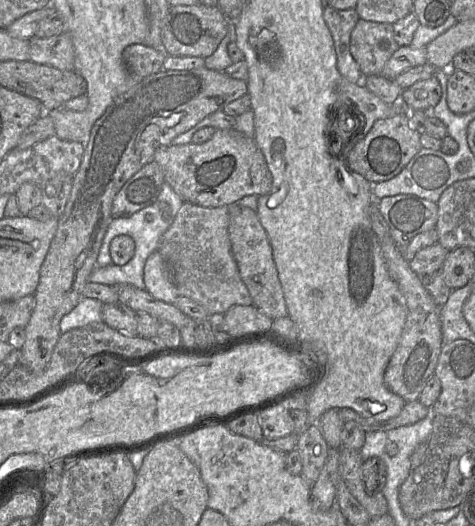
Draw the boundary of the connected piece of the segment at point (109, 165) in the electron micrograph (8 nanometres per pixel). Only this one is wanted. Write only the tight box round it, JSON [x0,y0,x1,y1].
[19,67,248,375]

